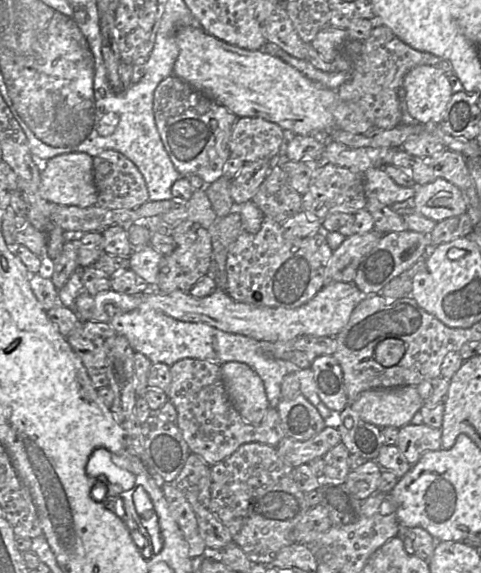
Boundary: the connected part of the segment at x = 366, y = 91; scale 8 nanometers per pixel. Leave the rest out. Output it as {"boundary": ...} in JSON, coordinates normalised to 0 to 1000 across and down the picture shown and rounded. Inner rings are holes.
{"boundary":[[[780,40],[767,65],[753,72],[748,94],[732,113],[726,138],[701,155],[701,164],[709,175],[751,185],[778,223],[813,225],[834,215],[827,155],[836,152],[842,131],[873,113],[906,117],[915,105],[896,92],[852,82],[811,49]]]}

